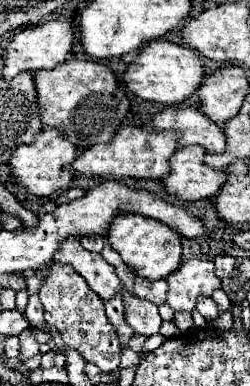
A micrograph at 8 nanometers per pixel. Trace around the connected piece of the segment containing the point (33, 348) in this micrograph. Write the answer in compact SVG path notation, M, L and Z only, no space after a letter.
M31 329L21 331L21 333L19 333L19 339L21 339L21 357L19 357L21 361L39 353L39 343L35 341L35 337L33 337L33 331L31 331Z

